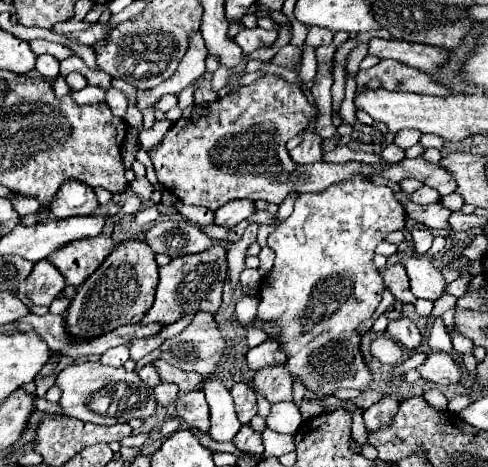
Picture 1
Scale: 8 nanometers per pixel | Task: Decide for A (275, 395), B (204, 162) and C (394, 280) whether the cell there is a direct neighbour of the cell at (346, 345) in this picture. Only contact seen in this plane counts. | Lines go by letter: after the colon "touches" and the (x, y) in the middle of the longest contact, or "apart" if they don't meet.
A: touches (288, 372)
B: touches (334, 184)
C: touches (382, 278)

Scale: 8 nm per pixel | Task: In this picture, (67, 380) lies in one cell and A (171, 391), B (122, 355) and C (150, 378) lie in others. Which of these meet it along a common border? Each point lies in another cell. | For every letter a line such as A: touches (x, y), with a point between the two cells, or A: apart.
A: touches (154, 397)
B: touches (110, 365)
C: touches (143, 382)

